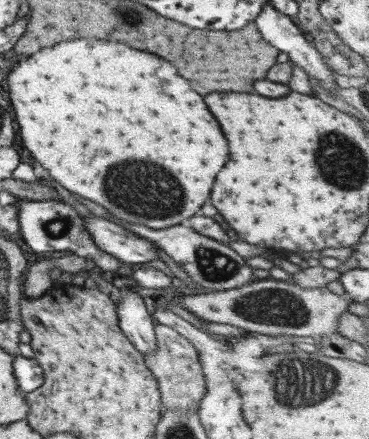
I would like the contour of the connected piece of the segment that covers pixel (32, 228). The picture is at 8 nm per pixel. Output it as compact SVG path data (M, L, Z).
M54 199L45 201L24 200L17 204L17 210L20 238L34 252L65 250L91 261L96 268L100 268L106 275L107 273L114 273L118 268L120 260L100 250L90 240L89 234L84 230L84 220L70 205Z

